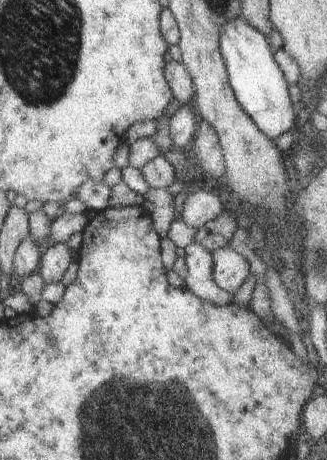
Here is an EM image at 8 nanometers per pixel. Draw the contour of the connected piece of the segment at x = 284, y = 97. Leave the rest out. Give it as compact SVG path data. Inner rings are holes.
M242 16L223 24L219 36L221 36L219 50L227 68L229 84L247 116L269 140L276 141L285 132L291 132L299 110L291 103L290 85L273 58L274 53L270 49L268 40L259 30L247 24Z

